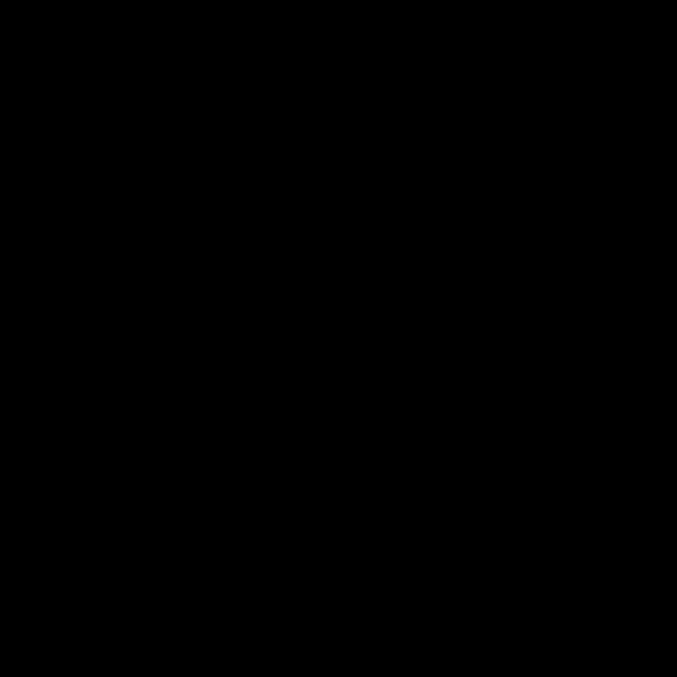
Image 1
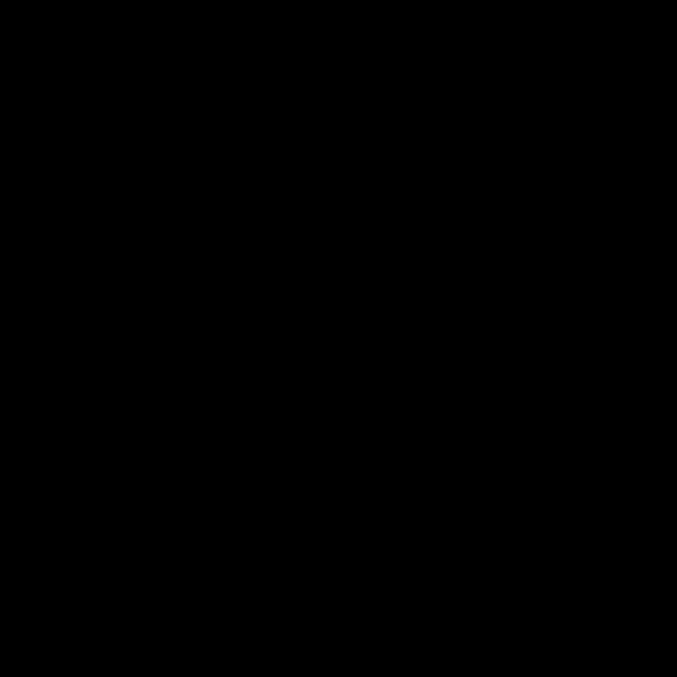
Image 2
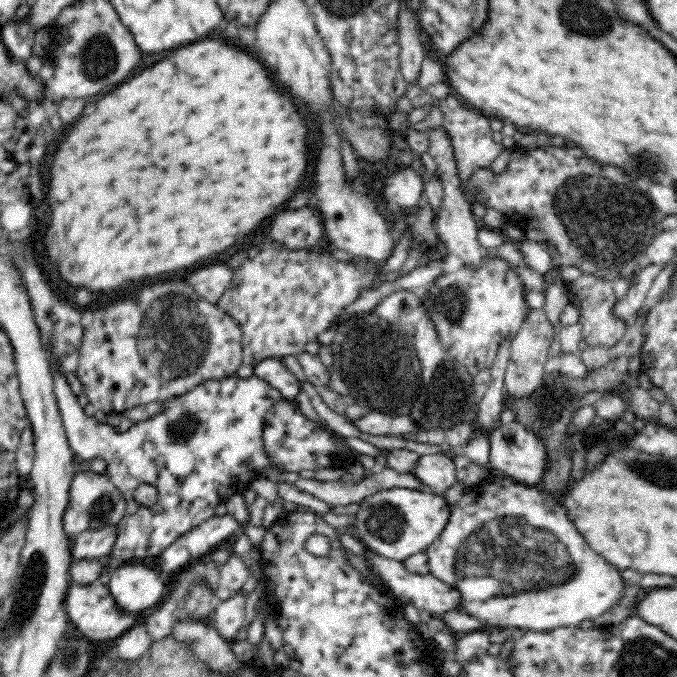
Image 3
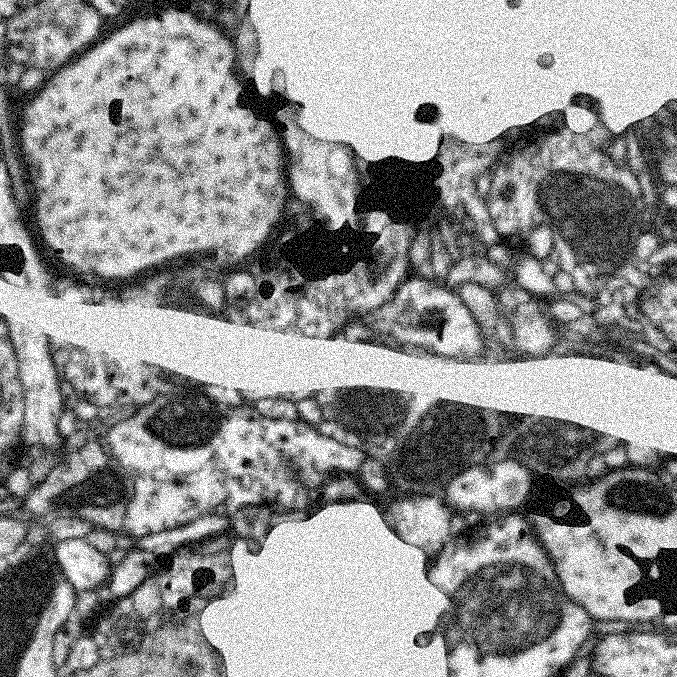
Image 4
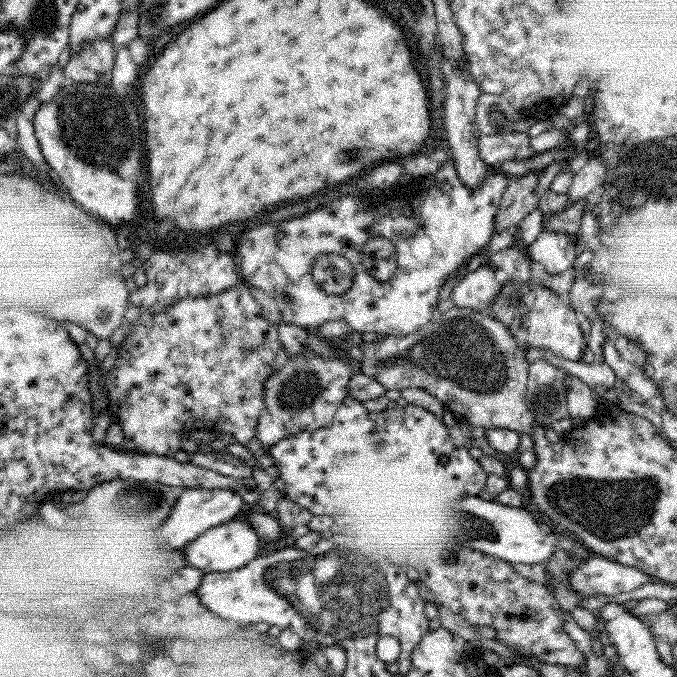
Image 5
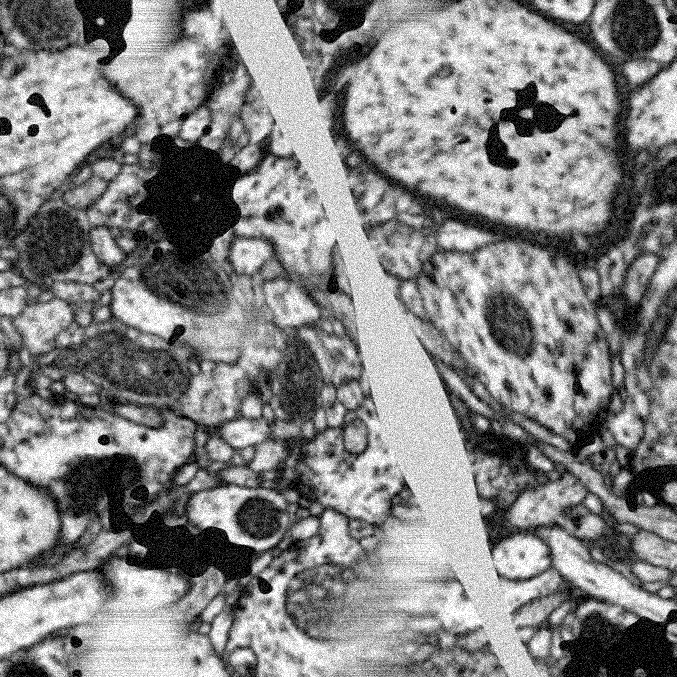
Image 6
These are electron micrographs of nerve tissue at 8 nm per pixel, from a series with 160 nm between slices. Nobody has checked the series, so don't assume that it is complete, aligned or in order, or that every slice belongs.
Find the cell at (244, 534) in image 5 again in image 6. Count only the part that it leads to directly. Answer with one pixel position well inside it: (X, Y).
(520, 556)

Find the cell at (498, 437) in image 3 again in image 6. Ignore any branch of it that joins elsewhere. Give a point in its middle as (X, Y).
(90, 456)

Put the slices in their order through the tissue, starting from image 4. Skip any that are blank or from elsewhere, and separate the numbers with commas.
4, 3, 6, 5

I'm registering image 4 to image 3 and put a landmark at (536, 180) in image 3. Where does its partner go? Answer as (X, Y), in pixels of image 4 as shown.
(526, 177)

